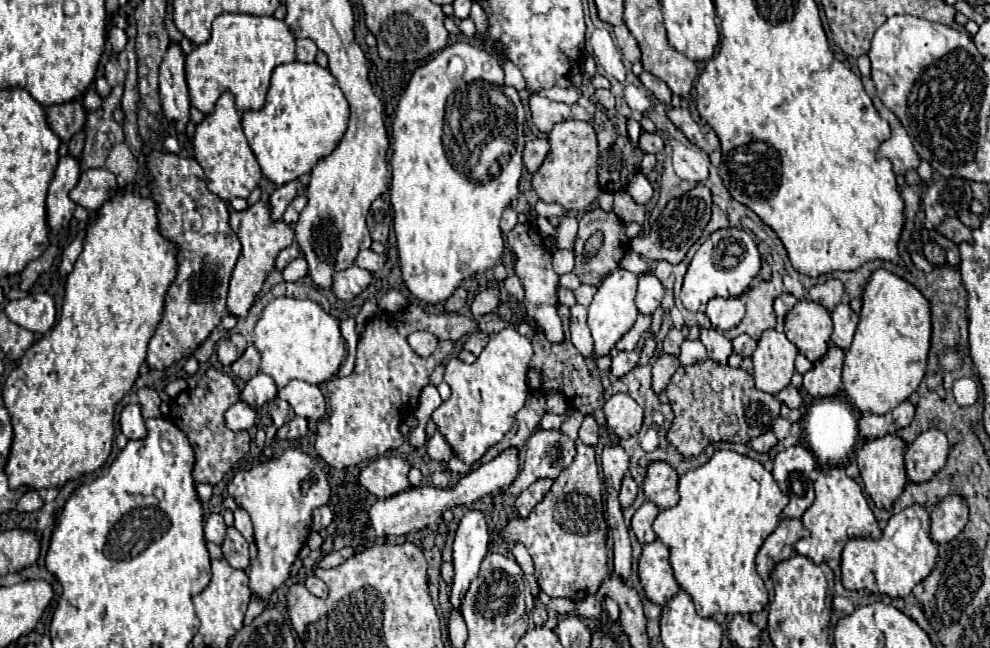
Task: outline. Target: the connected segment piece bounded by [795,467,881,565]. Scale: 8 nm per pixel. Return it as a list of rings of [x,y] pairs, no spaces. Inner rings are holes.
[[[829,467],[819,473],[819,479],[815,481],[815,501],[803,513],[801,521],[803,521],[803,527],[809,531],[809,537],[797,541],[795,551],[799,555],[813,559],[817,565],[827,563],[831,559],[839,559],[841,549],[849,539],[855,539],[855,537],[879,539],[881,537],[881,529],[877,525],[873,511],[869,509],[869,503],[861,487],[851,477],[845,475],[843,467]]]

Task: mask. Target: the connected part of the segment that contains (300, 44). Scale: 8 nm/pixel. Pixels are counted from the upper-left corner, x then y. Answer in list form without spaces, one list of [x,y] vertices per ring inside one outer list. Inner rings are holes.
[[[297,39],[295,45],[297,45],[297,61],[303,61],[303,63],[315,61],[317,45],[311,39]]]

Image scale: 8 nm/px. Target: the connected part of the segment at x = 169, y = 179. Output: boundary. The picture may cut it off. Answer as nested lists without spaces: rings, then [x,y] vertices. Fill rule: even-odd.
[[[155,151],[149,155],[147,167],[149,167],[149,175],[151,175],[151,185],[153,185],[151,193],[153,193],[155,203],[159,205],[157,217],[159,217],[161,233],[167,239],[171,239],[173,243],[177,243],[177,247],[179,247],[177,277],[167,291],[163,319],[161,319],[153,339],[149,341],[149,349],[147,349],[147,365],[151,369],[161,371],[161,369],[177,363],[181,357],[195,353],[197,347],[209,337],[209,333],[227,315],[225,301],[227,301],[227,291],[229,291],[229,279],[231,279],[231,271],[237,263],[237,257],[241,253],[241,243],[239,243],[237,235],[233,233],[233,229],[229,227],[229,203],[219,199],[217,195],[213,195],[207,189],[205,173],[195,159]]]

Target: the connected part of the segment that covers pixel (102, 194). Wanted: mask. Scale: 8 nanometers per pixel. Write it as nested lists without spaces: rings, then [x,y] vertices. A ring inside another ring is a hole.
[[[87,169],[81,173],[77,185],[71,189],[69,197],[89,209],[95,211],[99,209],[103,203],[109,201],[109,191],[117,187],[117,179],[111,171],[107,169]]]

